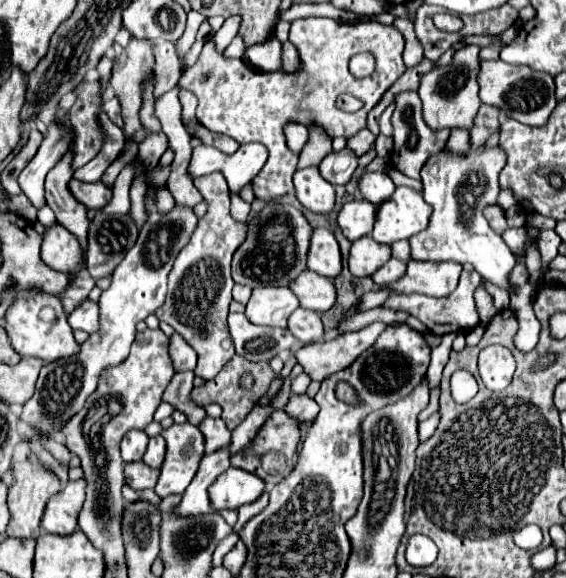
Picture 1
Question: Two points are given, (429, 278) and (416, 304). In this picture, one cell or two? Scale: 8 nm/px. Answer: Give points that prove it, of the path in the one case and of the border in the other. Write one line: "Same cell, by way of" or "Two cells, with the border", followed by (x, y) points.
Two cells, with the border (395, 293), (403, 295), (420, 293), (438, 298), (444, 297), (456, 289), (462, 271)

